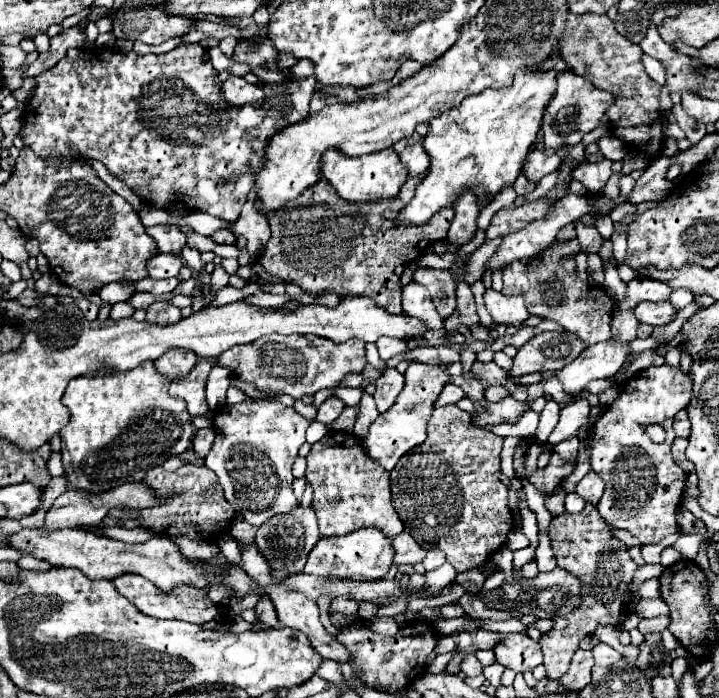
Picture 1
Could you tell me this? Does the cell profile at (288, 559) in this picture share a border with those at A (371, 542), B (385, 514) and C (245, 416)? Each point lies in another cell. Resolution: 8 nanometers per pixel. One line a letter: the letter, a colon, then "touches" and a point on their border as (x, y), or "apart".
A: touches (310, 551)
B: touches (317, 521)
C: touches (277, 514)

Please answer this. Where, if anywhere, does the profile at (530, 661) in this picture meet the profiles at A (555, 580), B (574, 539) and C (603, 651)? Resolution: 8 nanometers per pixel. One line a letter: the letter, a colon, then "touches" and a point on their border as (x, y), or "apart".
A: apart
B: touches (541, 653)
C: apart

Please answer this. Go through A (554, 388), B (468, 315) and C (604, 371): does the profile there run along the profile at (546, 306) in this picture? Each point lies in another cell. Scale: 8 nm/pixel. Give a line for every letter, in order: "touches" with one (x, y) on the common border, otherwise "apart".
A: apart
B: apart
C: touches (598, 342)

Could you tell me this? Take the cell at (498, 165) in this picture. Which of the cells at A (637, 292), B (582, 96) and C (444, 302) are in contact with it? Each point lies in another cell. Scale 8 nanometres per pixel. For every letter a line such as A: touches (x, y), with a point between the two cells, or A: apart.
A: apart
B: touches (554, 94)
C: apart

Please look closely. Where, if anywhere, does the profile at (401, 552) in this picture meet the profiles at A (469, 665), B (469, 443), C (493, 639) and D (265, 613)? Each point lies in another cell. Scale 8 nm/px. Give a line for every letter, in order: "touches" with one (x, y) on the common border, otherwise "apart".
A: apart
B: touches (416, 540)
C: apart
D: apart

